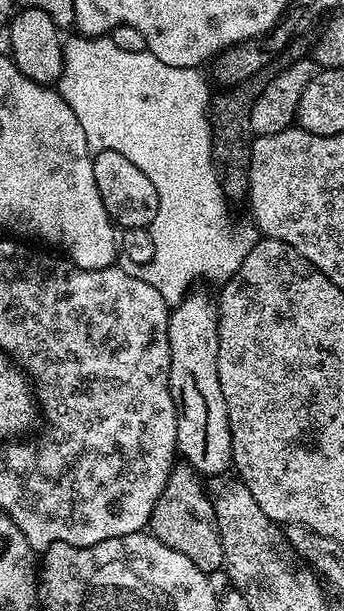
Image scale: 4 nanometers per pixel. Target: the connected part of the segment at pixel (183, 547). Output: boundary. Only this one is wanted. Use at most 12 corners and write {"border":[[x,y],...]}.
{"border":[[174,465],[148,529],[195,568],[220,571],[206,483]]}

